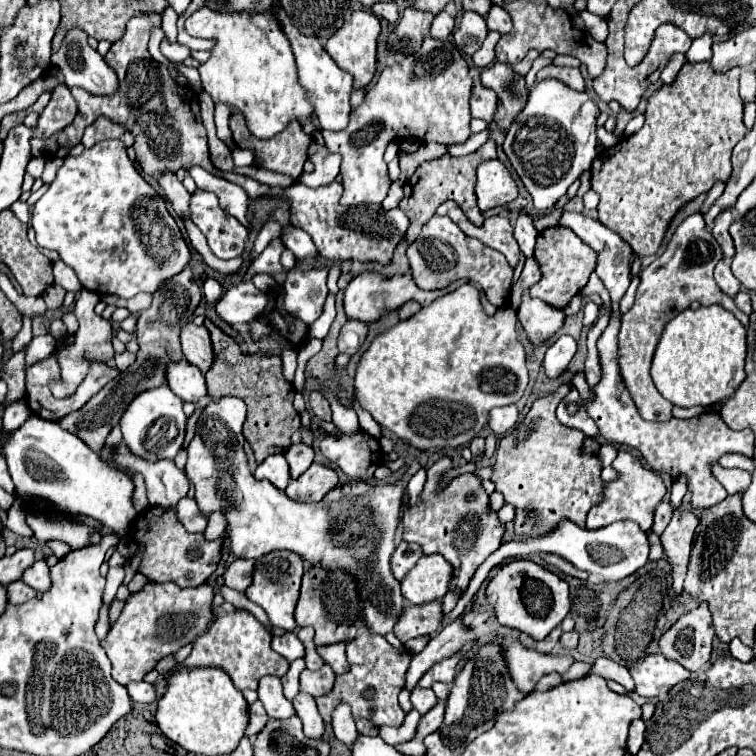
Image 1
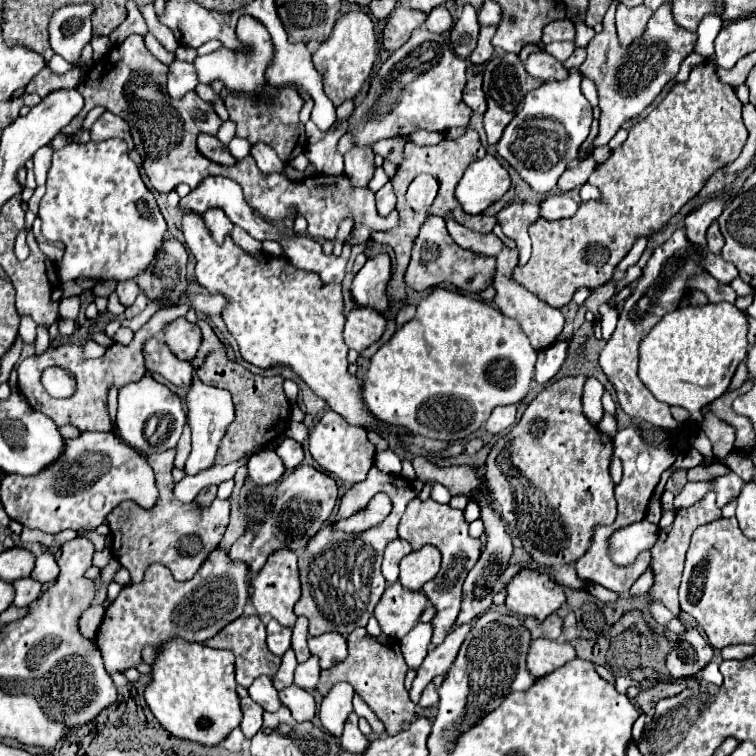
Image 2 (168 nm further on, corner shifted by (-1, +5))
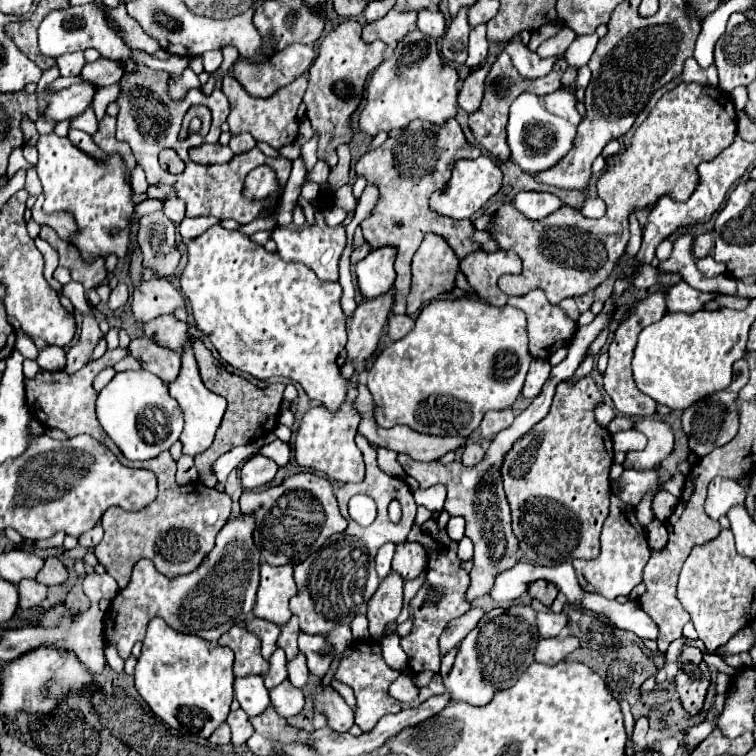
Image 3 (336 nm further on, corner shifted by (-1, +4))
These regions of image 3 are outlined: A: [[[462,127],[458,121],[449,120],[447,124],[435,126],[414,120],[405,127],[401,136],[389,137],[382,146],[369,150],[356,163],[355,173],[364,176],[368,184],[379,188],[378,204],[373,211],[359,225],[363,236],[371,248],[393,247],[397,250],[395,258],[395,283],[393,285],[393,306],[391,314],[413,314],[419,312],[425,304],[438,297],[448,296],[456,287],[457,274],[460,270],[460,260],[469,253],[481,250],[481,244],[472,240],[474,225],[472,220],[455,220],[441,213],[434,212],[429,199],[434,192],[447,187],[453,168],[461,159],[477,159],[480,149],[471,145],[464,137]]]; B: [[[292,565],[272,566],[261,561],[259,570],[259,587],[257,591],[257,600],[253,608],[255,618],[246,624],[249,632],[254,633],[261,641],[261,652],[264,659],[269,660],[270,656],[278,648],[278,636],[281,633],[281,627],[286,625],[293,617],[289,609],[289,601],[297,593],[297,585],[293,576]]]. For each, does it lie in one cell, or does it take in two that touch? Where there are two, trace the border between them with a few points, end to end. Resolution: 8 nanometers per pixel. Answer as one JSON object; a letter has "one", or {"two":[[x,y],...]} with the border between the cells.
{"A":{"two":[[459,260],[441,235],[429,231],[422,238],[410,262],[406,313]]},"B":{"two":[[255,618],[267,619],[280,628]]}}

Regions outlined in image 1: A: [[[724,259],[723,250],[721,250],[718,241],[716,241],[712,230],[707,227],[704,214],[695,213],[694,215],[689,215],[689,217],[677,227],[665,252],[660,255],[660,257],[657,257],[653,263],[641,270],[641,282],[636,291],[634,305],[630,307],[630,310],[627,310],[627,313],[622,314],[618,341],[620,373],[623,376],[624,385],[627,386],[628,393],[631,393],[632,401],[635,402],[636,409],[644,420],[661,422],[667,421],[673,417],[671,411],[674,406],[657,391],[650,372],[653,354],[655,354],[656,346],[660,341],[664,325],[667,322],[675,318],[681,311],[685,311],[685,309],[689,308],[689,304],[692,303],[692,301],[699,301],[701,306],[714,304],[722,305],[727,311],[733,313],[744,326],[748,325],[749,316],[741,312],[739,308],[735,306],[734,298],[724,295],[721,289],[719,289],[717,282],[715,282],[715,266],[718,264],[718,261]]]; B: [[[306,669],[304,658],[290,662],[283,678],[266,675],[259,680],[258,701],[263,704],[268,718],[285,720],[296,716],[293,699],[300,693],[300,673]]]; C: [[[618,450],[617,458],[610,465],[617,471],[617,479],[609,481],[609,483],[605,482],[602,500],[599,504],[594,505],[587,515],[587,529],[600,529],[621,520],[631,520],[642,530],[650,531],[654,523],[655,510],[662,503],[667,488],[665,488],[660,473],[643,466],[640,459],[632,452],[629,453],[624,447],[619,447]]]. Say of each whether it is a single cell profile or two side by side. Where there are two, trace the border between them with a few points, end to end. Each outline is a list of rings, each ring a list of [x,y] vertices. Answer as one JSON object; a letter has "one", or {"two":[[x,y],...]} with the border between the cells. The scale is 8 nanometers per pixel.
{"A":"one","B":{"two":[[281,678],[283,694],[291,702]]},"C":"one"}

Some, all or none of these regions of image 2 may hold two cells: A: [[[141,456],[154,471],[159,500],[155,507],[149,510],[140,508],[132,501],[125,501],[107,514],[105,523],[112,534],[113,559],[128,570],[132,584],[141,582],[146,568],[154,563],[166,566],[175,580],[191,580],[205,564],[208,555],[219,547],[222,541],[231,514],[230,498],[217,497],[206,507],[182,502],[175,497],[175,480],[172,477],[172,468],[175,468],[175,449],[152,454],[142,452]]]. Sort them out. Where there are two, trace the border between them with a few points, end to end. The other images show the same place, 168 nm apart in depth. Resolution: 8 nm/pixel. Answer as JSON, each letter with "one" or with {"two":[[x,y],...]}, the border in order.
{"A":"one"}

